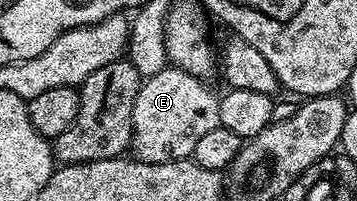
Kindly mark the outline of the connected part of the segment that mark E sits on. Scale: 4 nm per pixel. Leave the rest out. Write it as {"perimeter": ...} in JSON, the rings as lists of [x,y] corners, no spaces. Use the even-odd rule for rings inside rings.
{"perimeter":[[[175,66],[164,67],[159,73],[148,76],[142,82],[139,93],[135,97],[135,109],[133,110],[133,141],[132,150],[136,158],[145,163],[166,163],[167,161],[179,161],[192,156],[196,143],[211,133],[211,129],[221,126],[219,121],[219,95],[209,88],[206,80],[195,77],[189,71],[184,71]]]}

